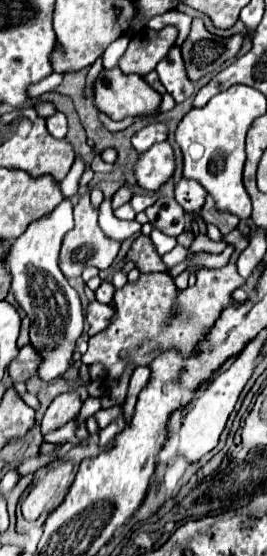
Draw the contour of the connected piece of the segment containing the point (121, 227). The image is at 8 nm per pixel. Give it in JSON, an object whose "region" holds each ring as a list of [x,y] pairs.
{"region":[[[105,198],[103,204],[99,206],[99,226],[109,238],[115,238],[115,240],[125,240],[125,238],[129,238],[141,230],[141,224],[123,222],[123,220],[113,216],[111,198]]]}

